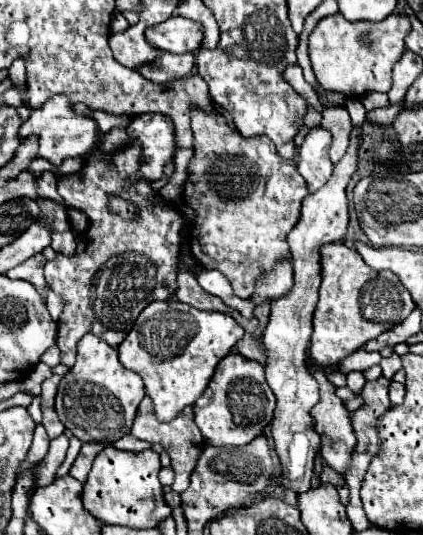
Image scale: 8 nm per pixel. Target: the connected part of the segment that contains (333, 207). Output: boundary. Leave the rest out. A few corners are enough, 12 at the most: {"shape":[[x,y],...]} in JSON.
{"shape":[[362,128],[288,234],[294,286],[262,338],[278,400],[270,424],[282,486],[312,488],[320,452],[306,366],[320,248],[342,240]]}

